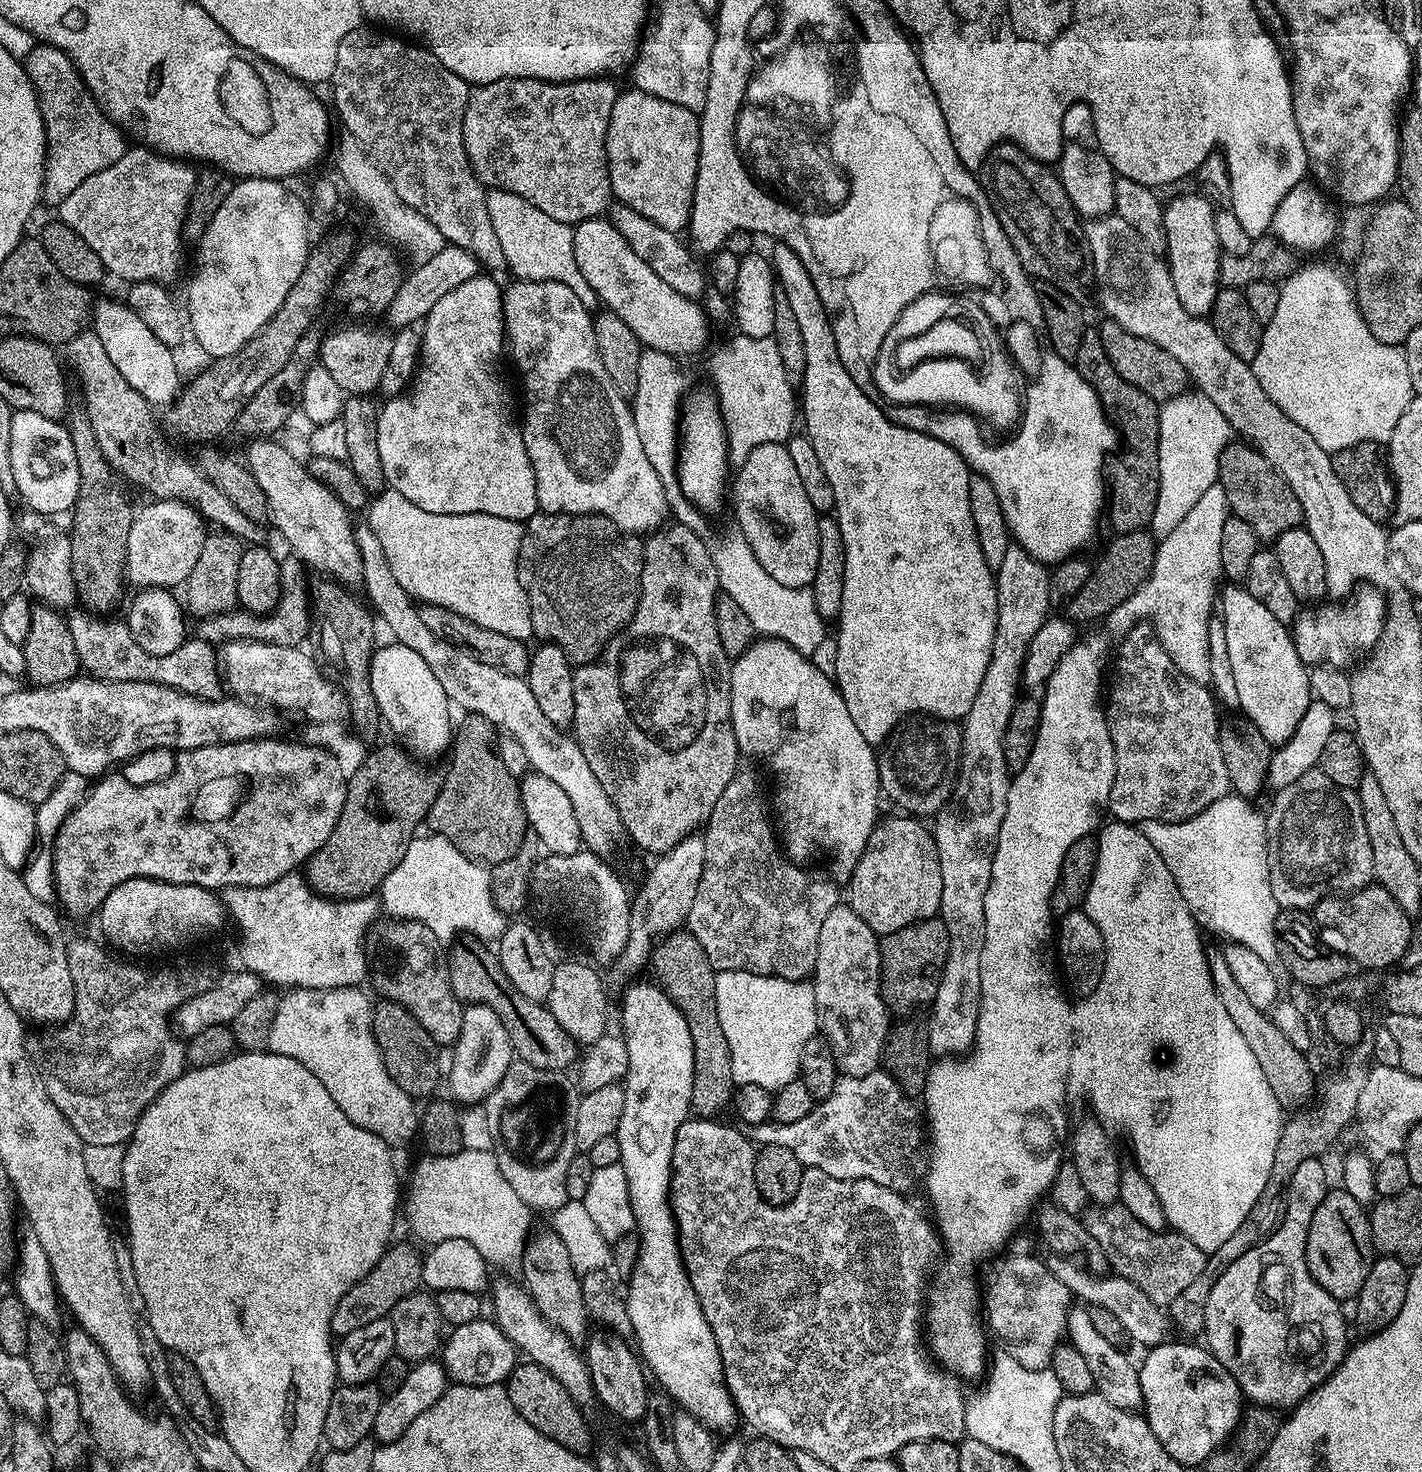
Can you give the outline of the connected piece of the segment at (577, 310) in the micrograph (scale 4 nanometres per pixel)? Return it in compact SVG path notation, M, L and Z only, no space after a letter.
M513 279L509 288L503 289L504 298L504 335L506 337L506 352L516 363L518 371L524 375L524 420L522 416L522 435L526 454L530 458L530 466L534 470L536 479L536 503L541 512L567 512L570 516L604 516L610 522L614 522L622 532L629 534L647 534L656 531L669 519L668 516L668 496L664 493L664 484L661 473L656 468L642 450L642 442L638 438L638 430L634 426L632 409L629 401L614 386L610 374L602 366L602 358L598 354L598 342L594 338L592 329L593 313L562 282L550 282L549 280L518 280Z

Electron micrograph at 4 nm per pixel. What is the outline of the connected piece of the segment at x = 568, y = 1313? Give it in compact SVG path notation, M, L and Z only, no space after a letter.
M538 1232L525 1244L524 1256L518 1265L524 1288L530 1294L534 1306L538 1306L540 1313L554 1327L562 1330L562 1334L566 1334L573 1342L583 1341L590 1332L590 1317L586 1302L582 1302L580 1276L570 1262L570 1250L566 1250L566 1242L562 1242L557 1232Z

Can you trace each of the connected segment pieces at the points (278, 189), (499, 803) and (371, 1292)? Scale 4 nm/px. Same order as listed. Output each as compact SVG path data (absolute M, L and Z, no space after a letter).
M241 179L239 182L233 183L230 194L226 194L226 202L222 202L222 206L218 206L218 214L214 214L214 218L208 224L208 229L204 231L204 237L199 240L198 248L200 248L200 265L196 268L196 273L192 276L192 281L188 284L188 312L186 308L186 324L190 329L190 336L200 343L200 348L206 355L211 358L219 358L221 356L233 356L238 350L242 350L250 341L262 332L270 322L270 318L282 306L282 302L286 302L286 294L290 294L290 286L294 286L294 282L298 282L298 278L302 274L302 270L306 266L306 258L310 251L310 243L308 244L308 224L310 225L310 213L303 199L299 200L296 196L291 196L284 189L285 185L278 180L246 180Z
M473 712L467 713L463 718L465 720L461 724L459 721L454 728L454 739L450 745L452 761L448 764L448 773L443 773L440 789L432 803L430 824L469 859L485 866L493 866L515 854L529 835L529 824L523 810L518 780L506 770L496 753L498 729L485 716Z
M393 1243L388 1251L382 1254L382 1258L376 1263L374 1270L370 1270L370 1274L366 1274L366 1278L362 1278L354 1286L350 1286L350 1290L346 1290L342 1302L338 1302L332 1319L333 1337L342 1338L346 1334L358 1330L358 1326L367 1326L368 1323L375 1320L385 1319L403 1296L408 1296L421 1287L420 1275L423 1269L424 1262L419 1251L416 1253L408 1244Z

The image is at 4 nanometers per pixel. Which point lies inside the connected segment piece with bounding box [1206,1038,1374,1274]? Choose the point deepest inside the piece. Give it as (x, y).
(1306, 1136)

